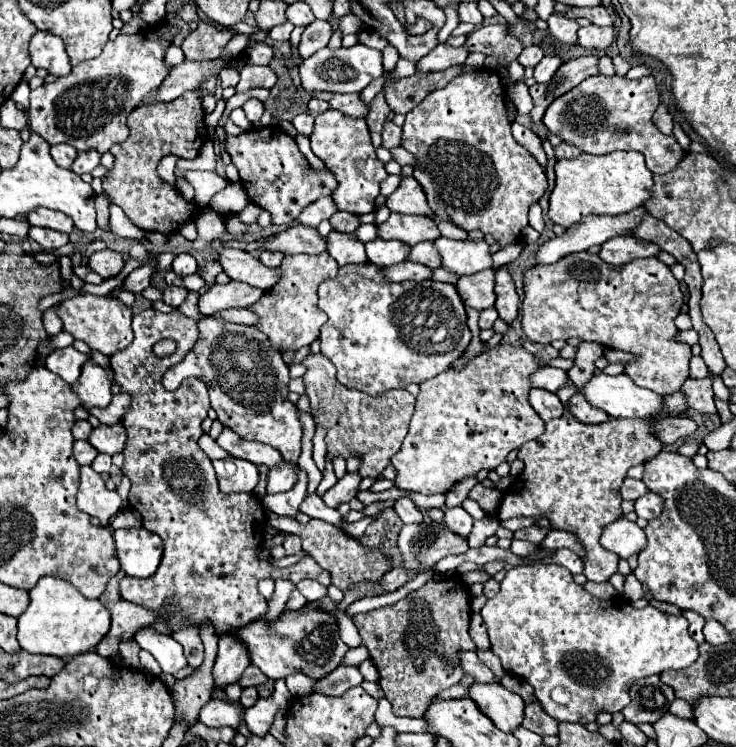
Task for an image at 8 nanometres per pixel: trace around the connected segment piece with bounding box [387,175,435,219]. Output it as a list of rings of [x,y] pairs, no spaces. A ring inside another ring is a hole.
[[[401,175],[399,187],[387,197],[387,207],[395,213],[407,213],[407,215],[427,215],[435,219],[433,211],[427,207],[427,199],[423,195],[421,185],[415,177]]]

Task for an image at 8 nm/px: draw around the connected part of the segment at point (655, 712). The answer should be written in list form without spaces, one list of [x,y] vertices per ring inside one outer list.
[[[651,675],[647,679],[639,679],[635,687],[629,691],[631,703],[623,707],[623,717],[629,723],[655,723],[669,711],[669,705],[675,699],[675,693],[669,685],[661,683],[659,675]]]

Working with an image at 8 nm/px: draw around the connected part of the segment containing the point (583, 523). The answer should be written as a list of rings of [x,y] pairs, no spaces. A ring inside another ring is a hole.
[[[675,391],[663,399],[663,409],[645,419],[609,417],[599,425],[583,425],[571,417],[545,423],[545,433],[539,439],[527,441],[517,459],[525,463],[523,473],[503,495],[499,505],[499,521],[511,517],[541,517],[545,515],[555,529],[571,531],[587,547],[585,577],[589,581],[607,581],[617,571],[619,557],[599,545],[601,527],[621,517],[619,487],[627,477],[627,469],[655,457],[663,441],[651,429],[657,421],[681,415],[687,409],[683,391]]]

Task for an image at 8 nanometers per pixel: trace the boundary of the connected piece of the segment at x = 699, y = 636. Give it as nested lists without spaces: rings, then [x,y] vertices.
[[[683,611],[683,617],[689,621],[689,635],[697,641],[697,643],[703,643],[705,637],[703,637],[703,625],[705,625],[705,619],[695,613],[695,611]]]

